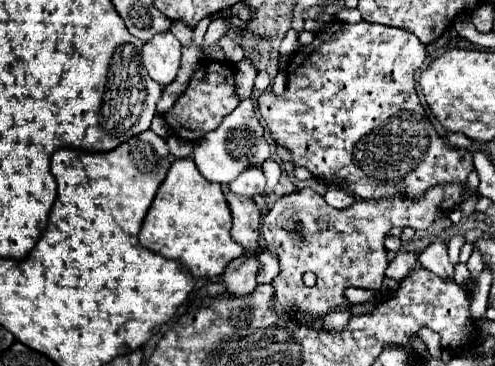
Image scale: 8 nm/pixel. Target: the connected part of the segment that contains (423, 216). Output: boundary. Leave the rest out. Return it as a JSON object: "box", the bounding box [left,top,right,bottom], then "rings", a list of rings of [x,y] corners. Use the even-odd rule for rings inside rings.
{"box":[262,184,466,318],"rings":[[[446,184],[434,186],[422,200],[402,200],[402,196],[388,196],[386,200],[356,200],[346,210],[336,210],[326,204],[326,200],[310,188],[282,196],[274,208],[262,220],[262,236],[266,240],[266,250],[280,258],[280,274],[274,278],[274,308],[278,314],[296,316],[300,310],[310,318],[324,318],[328,308],[350,306],[344,298],[344,290],[350,286],[380,290],[384,280],[386,250],[384,238],[394,226],[414,226],[426,230],[434,218],[442,212],[450,212],[462,202],[466,184]],[[304,272],[314,272],[318,276],[316,286],[308,288],[302,284]]]}

